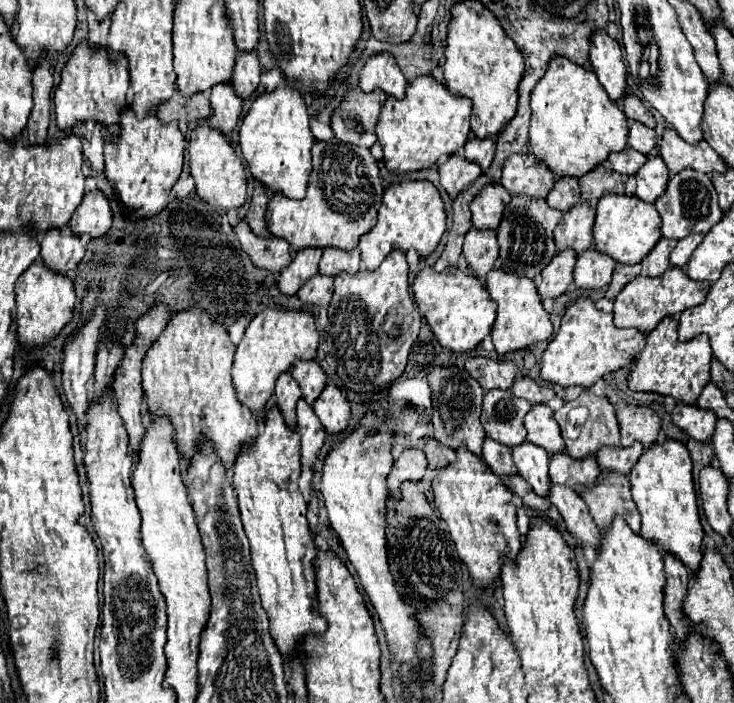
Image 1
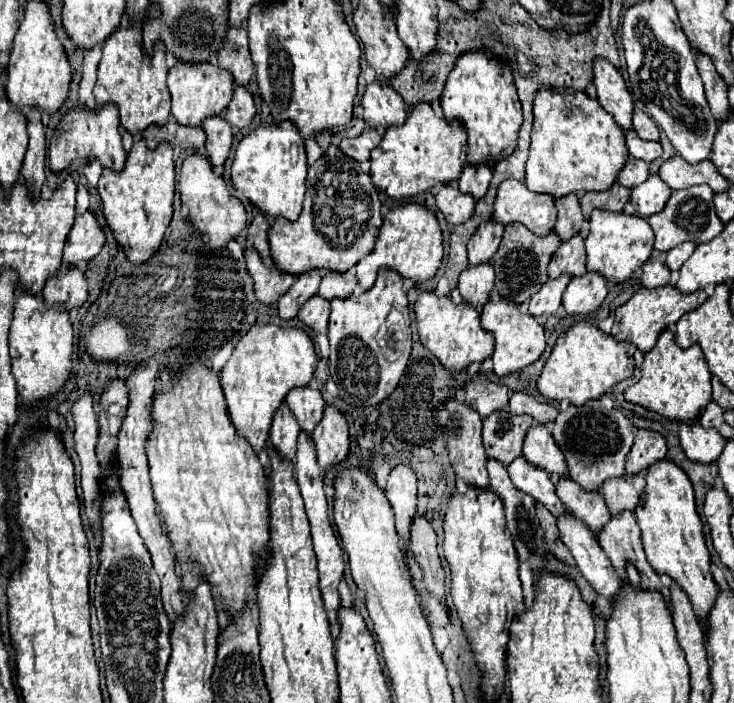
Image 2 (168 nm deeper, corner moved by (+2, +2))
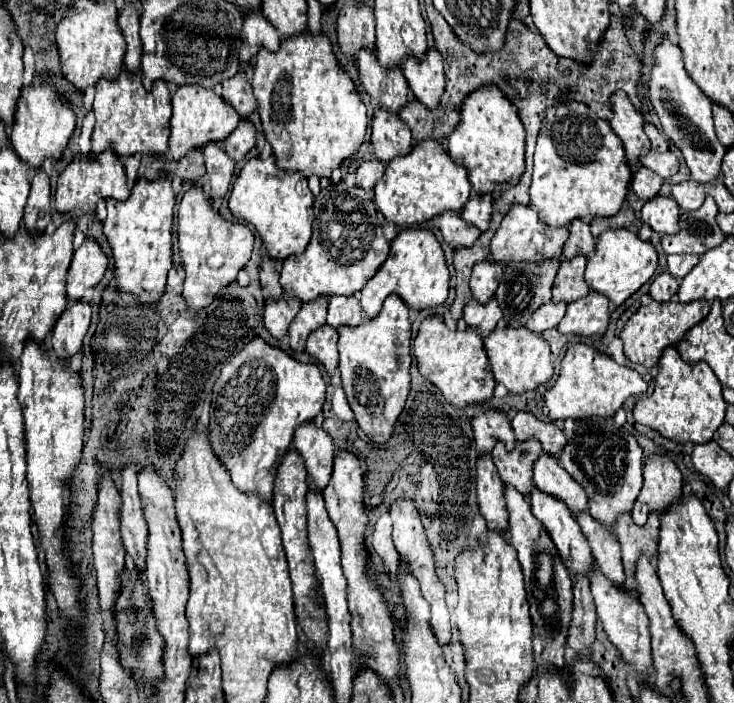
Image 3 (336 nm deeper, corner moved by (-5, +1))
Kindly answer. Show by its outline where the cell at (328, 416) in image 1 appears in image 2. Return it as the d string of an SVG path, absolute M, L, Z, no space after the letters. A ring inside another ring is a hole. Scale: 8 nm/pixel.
M326 407L324 417L316 427L312 439L316 445L316 457L318 457L322 475L332 467L340 465L348 457L348 447L350 447L348 425L344 415L338 409Z

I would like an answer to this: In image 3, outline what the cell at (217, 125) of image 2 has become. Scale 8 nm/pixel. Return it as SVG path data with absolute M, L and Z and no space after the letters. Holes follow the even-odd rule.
M207 142L207 146L203 148L203 154L205 154L205 168L207 168L209 184L211 184L209 196L213 200L223 198L229 190L229 184L235 172L235 160L227 156L221 142Z

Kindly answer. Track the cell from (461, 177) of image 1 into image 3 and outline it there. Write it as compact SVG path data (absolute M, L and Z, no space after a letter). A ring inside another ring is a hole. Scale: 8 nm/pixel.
M447 210L443 212L439 218L439 228L443 232L443 238L453 246L453 248L459 248L459 246L471 246L471 242L475 242L475 238L479 238L481 230L477 230L473 224L465 222L461 218L459 212L455 210Z

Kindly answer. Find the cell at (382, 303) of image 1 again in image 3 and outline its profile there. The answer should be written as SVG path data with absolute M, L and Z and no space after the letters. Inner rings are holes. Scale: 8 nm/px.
M389 294L383 302L381 312L375 318L367 318L359 326L339 326L339 372L343 380L345 396L351 404L351 410L355 414L355 420L363 428L363 432L375 442L383 444L389 440L393 424L397 422L407 394L409 394L409 368L411 368L411 320L409 320L409 308L397 294Z

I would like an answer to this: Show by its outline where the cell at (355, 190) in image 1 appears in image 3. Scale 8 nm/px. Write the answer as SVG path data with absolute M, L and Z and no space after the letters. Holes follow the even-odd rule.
M321 180L321 194L313 204L313 236L301 254L289 256L281 264L281 286L301 302L309 302L319 294L355 294L379 270L389 254L389 242L383 236L383 214L377 212L371 192L353 186L347 192L345 180Z

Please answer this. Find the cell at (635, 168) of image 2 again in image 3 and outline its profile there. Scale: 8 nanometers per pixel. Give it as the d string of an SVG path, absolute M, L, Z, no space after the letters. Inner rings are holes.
M639 168L635 174L633 174L633 180L631 180L631 190L641 196L643 200L655 196L659 192L663 184L663 178L659 178L659 174L647 170L647 168Z

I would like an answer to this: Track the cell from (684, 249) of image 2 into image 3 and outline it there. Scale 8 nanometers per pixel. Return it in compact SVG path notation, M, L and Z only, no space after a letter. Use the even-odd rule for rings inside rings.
M671 254L667 256L667 270L677 276L677 278L683 278L691 272L691 268L699 262L699 256L697 254Z

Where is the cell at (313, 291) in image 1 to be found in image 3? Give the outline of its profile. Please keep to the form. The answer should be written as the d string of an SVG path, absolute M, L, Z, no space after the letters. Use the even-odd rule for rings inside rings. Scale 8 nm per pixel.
M329 324L319 326L313 330L307 338L307 352L311 358L315 358L319 364L325 366L327 372L337 368L337 330Z

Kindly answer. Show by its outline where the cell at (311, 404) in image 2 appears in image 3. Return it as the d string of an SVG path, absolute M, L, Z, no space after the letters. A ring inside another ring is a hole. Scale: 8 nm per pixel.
M317 420L303 422L295 430L293 446L305 458L307 484L311 488L323 490L323 486L327 486L327 482L329 482L333 454L335 454L331 436L323 430L323 426Z

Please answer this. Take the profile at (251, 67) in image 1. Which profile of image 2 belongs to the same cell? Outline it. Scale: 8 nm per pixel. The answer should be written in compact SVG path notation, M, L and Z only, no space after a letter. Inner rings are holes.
M236 85L234 97L232 97L232 101L222 117L234 127L234 131L242 131L250 125L254 115L256 115L256 107L254 107L252 93L246 87Z

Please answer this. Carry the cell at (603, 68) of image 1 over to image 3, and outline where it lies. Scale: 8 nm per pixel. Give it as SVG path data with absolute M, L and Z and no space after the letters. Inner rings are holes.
M615 90L611 94L611 128L613 132L621 138L625 152L627 152L627 160L629 162L637 162L641 154L647 152L647 148L651 148L647 134L643 132L643 114L631 104L629 96L623 90Z

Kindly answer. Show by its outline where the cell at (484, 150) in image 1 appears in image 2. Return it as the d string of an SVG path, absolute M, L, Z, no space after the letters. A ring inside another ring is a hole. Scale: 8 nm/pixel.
M466 165L462 171L462 177L458 181L458 189L460 193L468 193L474 197L474 201L480 201L484 197L484 193L488 191L492 179L492 171L488 165L480 165L480 169L474 165Z

